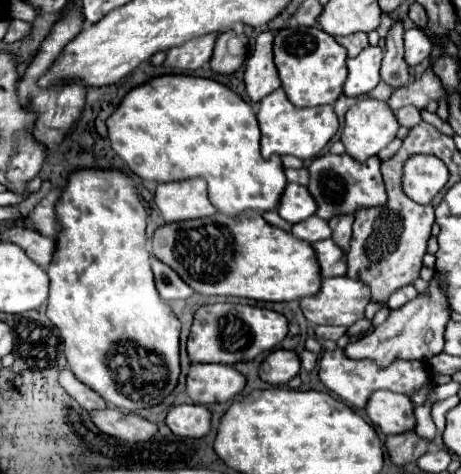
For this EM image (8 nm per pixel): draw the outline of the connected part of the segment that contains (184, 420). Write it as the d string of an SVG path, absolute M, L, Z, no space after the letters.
M174 405L166 415L166 425L178 437L204 437L210 431L210 411L202 405Z

